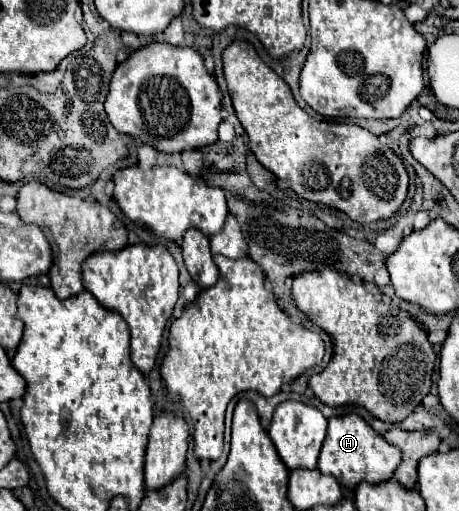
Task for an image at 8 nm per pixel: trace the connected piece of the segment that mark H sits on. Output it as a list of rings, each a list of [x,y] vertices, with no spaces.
[[[352,412],[328,418],[328,432],[318,456],[318,470],[322,470],[322,474],[334,474],[344,488],[354,488],[362,480],[378,484],[392,478],[400,458],[402,454],[394,444],[388,444],[362,416]]]

